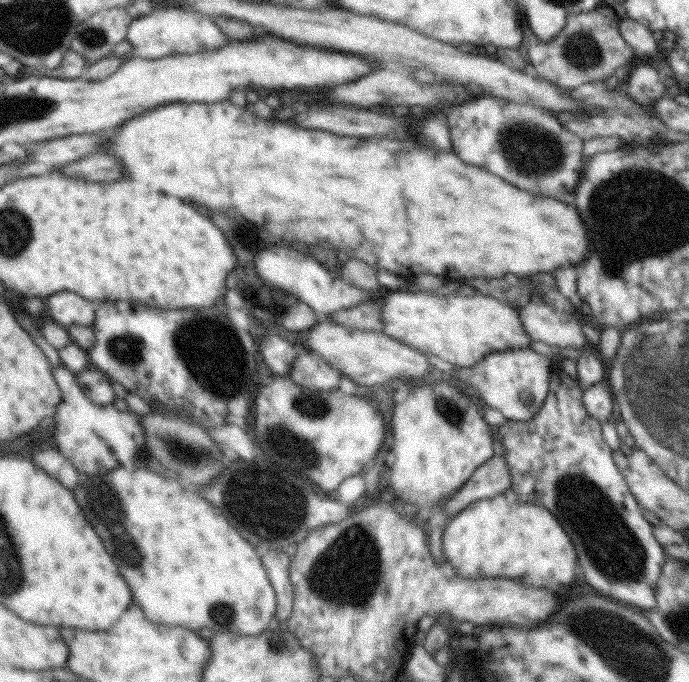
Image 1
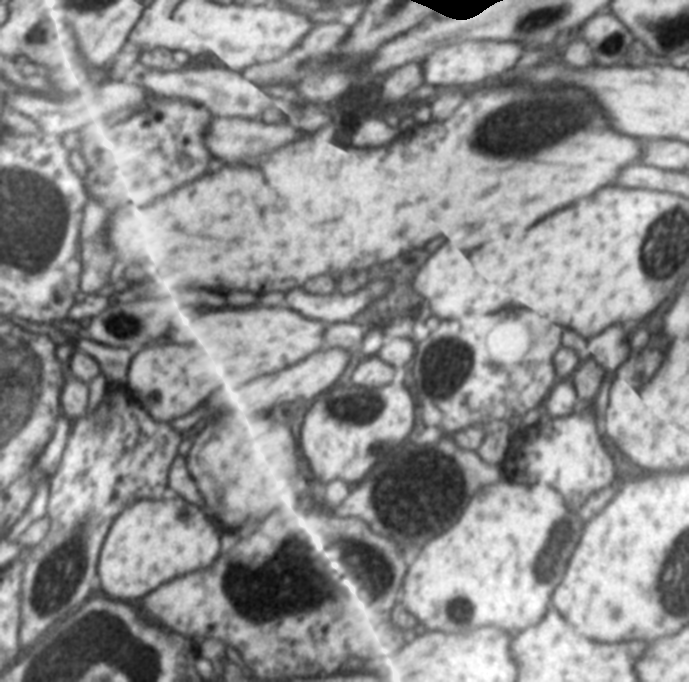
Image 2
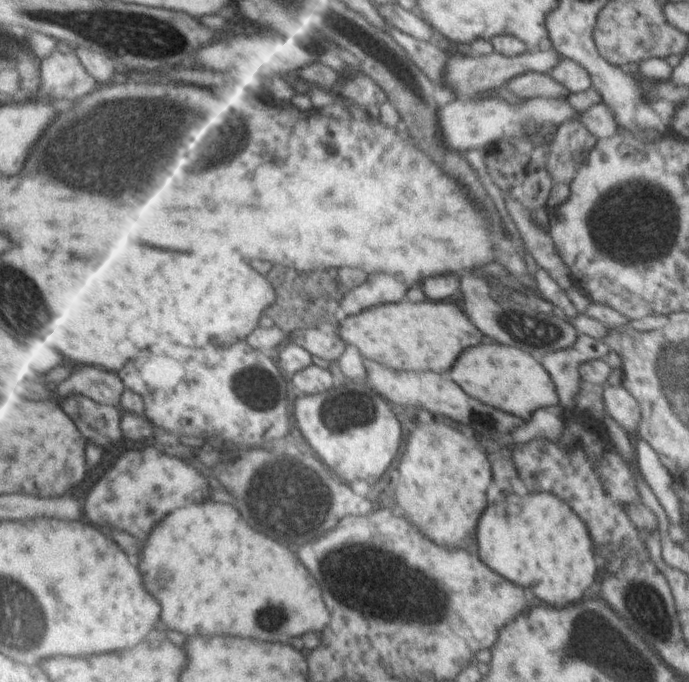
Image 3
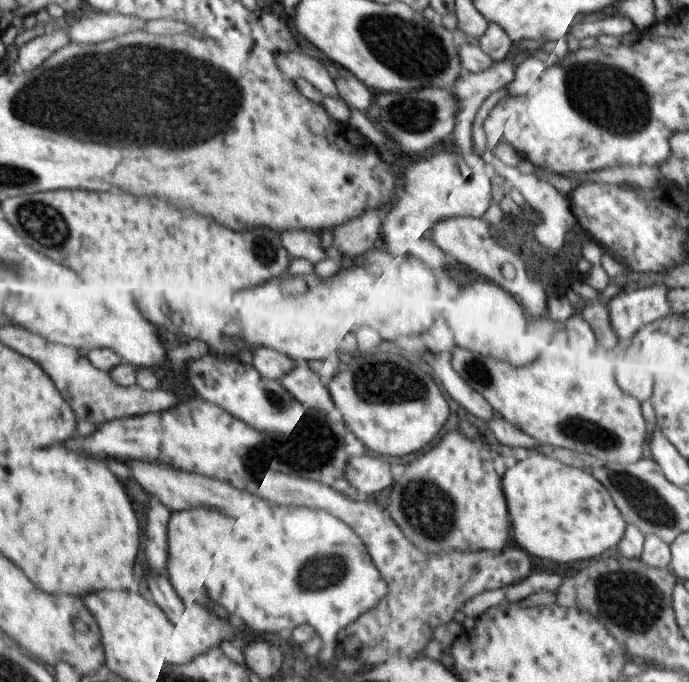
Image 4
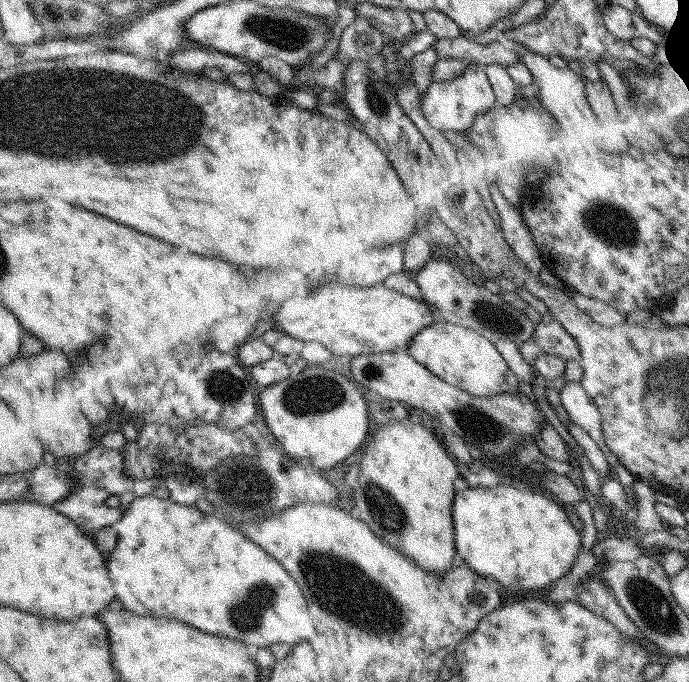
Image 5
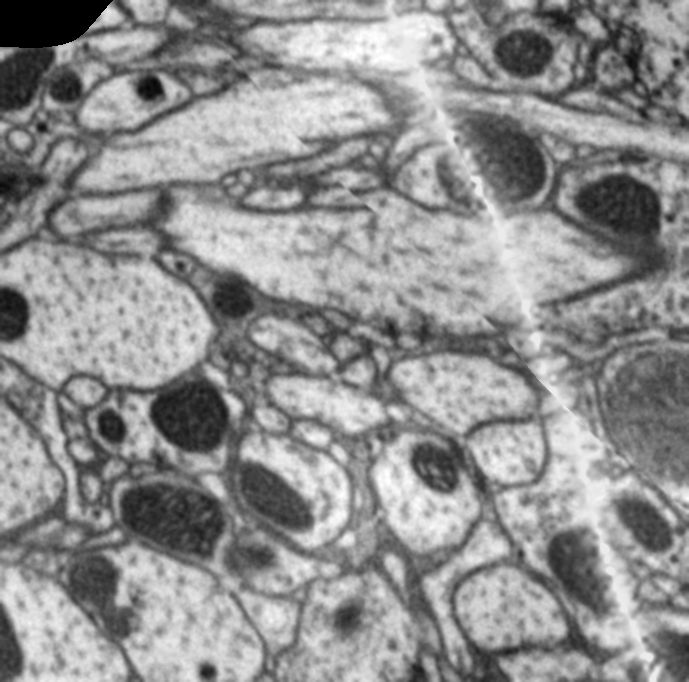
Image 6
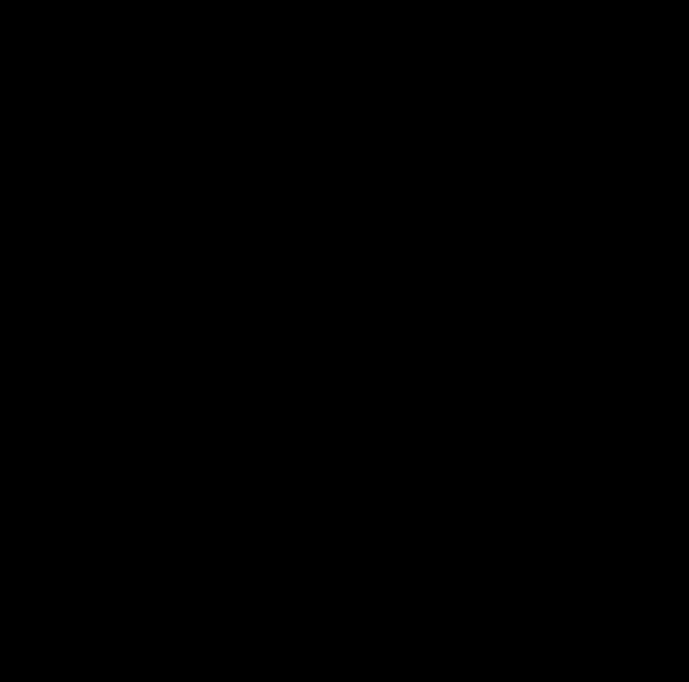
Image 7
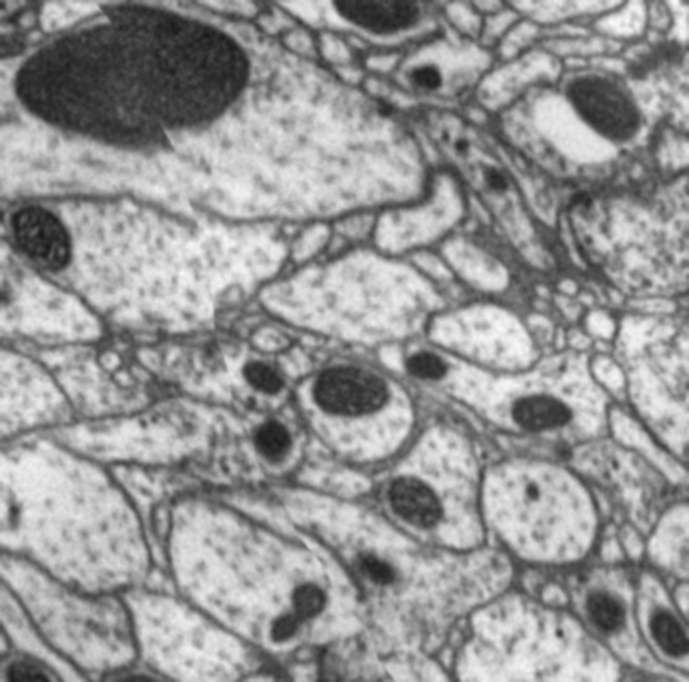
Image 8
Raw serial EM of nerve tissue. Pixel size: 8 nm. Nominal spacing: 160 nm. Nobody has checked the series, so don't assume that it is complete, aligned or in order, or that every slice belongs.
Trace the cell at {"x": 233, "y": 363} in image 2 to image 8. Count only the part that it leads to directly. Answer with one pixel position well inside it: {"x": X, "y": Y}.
{"x": 361, "y": 296}

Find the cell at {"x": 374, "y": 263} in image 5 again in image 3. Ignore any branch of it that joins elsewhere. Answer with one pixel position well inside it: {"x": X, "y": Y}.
{"x": 381, "y": 289}

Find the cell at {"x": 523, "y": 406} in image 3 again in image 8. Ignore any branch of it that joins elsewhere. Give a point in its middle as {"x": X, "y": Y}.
{"x": 493, "y": 335}

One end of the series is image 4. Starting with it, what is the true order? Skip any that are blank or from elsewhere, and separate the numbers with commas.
4, 8, 5, 3, 2, 1, 6

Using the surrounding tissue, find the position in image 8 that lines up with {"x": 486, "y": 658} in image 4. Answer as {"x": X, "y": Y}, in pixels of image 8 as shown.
{"x": 480, "y": 661}

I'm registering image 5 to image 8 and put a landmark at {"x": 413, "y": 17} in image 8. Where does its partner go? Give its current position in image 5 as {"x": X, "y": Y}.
{"x": 365, "y": 33}

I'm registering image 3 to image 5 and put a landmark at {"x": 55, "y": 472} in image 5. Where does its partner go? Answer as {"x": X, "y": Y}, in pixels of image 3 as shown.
{"x": 101, "y": 478}

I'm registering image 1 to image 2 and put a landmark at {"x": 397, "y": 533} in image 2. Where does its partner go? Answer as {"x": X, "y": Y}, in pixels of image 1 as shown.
{"x": 293, "y": 537}

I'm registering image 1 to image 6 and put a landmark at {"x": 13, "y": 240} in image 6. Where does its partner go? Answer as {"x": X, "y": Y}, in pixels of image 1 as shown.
{"x": 22, "y": 170}

